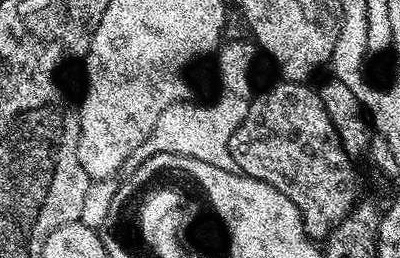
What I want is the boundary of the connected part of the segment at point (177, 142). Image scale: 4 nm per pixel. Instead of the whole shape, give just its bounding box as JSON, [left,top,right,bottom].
[128,92,249,170]

